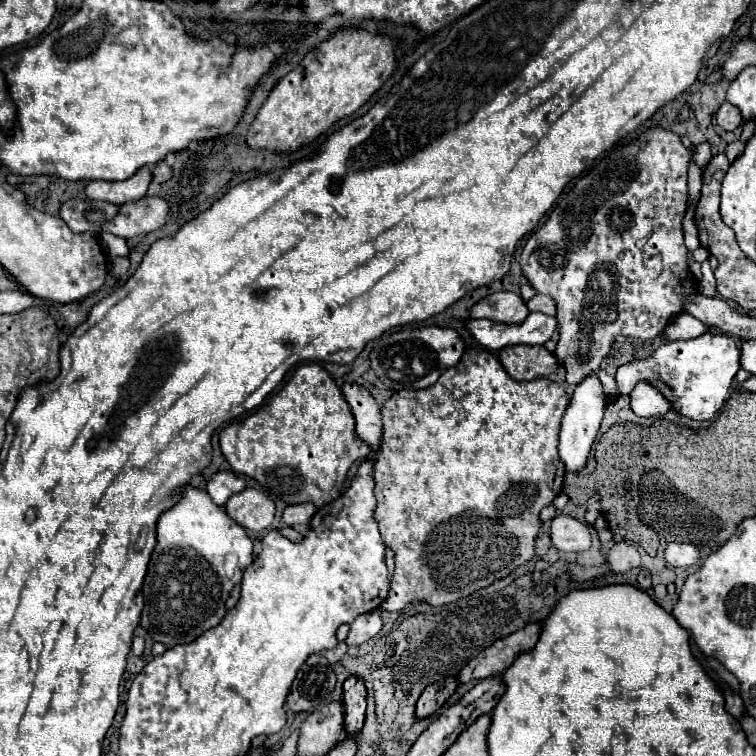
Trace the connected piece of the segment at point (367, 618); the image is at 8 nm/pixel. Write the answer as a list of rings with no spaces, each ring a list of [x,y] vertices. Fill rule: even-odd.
[[[376,609],[374,613],[364,613],[360,617],[356,617],[356,621],[352,621],[350,625],[350,633],[346,637],[346,645],[348,647],[358,647],[366,641],[370,641],[382,627],[380,621],[380,611]]]

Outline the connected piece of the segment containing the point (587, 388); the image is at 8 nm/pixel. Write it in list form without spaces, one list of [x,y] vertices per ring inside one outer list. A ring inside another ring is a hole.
[[[586,377],[582,383],[578,383],[578,387],[574,391],[574,397],[572,397],[572,401],[570,401],[570,405],[564,413],[560,443],[558,443],[560,459],[562,459],[568,473],[580,473],[586,467],[592,443],[594,443],[594,439],[598,435],[598,429],[600,429],[604,405],[606,405],[606,395],[604,395],[602,385],[596,377]]]

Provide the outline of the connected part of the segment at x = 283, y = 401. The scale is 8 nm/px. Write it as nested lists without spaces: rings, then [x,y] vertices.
[[[316,363],[300,365],[288,379],[288,383],[276,395],[272,395],[266,405],[262,405],[248,417],[228,423],[220,431],[220,449],[234,473],[256,479],[272,497],[278,497],[288,505],[310,501],[318,509],[340,497],[350,465],[370,455],[366,443],[362,443],[354,433],[354,415],[342,391],[328,375],[328,371]]]

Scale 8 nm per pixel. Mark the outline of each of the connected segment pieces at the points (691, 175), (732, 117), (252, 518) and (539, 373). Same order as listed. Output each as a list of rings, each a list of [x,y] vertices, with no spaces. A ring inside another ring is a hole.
[[[694,161],[690,163],[690,171],[688,171],[688,191],[690,191],[690,201],[696,203],[700,197],[700,187],[702,187],[702,171],[694,165]]]
[[[722,103],[722,107],[718,109],[716,113],[716,119],[718,119],[718,125],[726,131],[734,131],[738,125],[742,125],[742,117],[740,117],[740,111],[732,105],[732,103]]]
[[[246,487],[238,495],[232,495],[224,505],[228,517],[250,531],[264,531],[274,521],[274,501],[260,489]]]
[[[510,345],[498,351],[506,373],[516,381],[548,377],[558,369],[558,359],[544,345]]]

